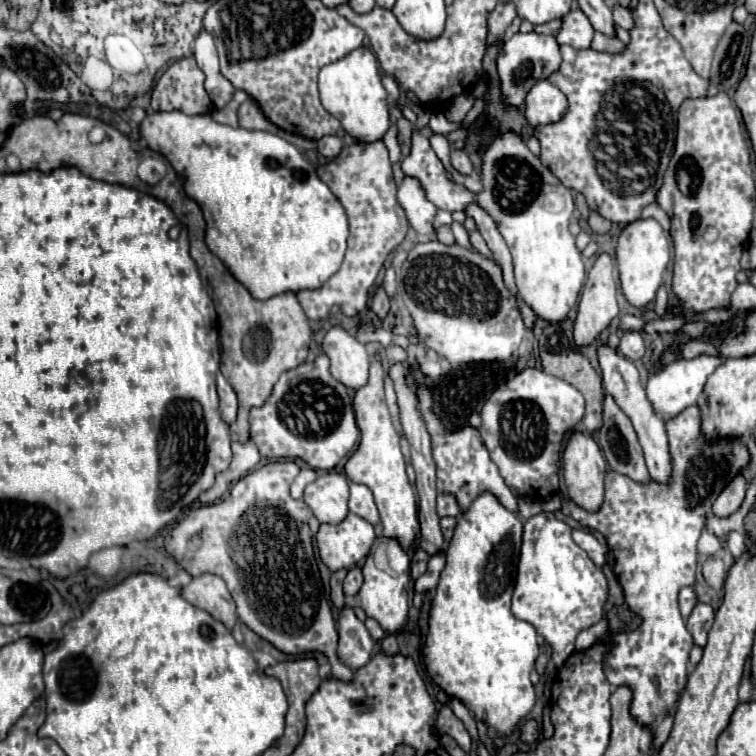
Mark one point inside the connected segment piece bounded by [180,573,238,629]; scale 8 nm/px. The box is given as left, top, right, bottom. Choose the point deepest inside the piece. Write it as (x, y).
(209, 592)

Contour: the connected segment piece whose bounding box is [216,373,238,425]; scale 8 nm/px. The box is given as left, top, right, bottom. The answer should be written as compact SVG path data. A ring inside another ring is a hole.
M222 373L216 375L218 377L218 395L220 395L220 413L222 413L222 419L230 425L236 421L236 409L238 409L238 403L236 403L236 393L234 389L230 387L230 383L224 379Z

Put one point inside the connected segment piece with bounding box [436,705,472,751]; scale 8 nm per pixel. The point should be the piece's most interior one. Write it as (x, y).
(446, 722)

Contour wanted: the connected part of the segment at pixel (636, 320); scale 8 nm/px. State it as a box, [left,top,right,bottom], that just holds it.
[620,315,646,331]

